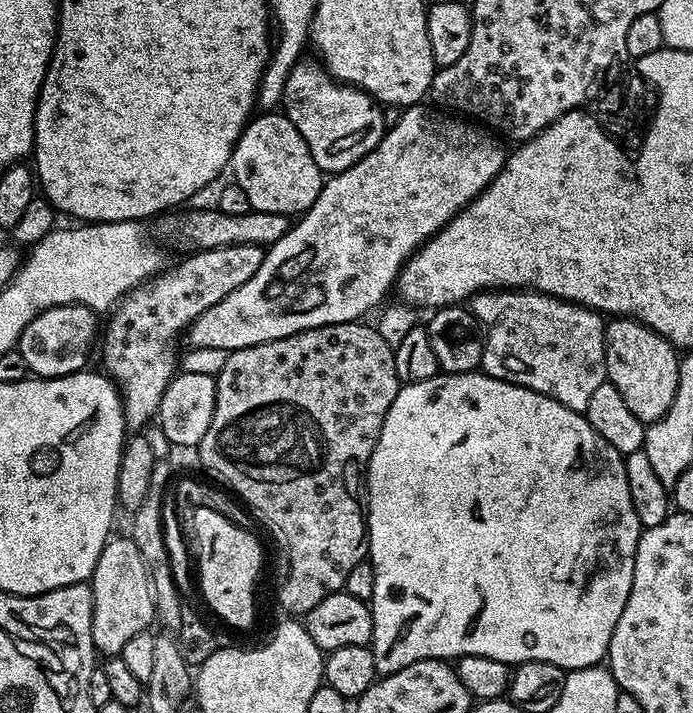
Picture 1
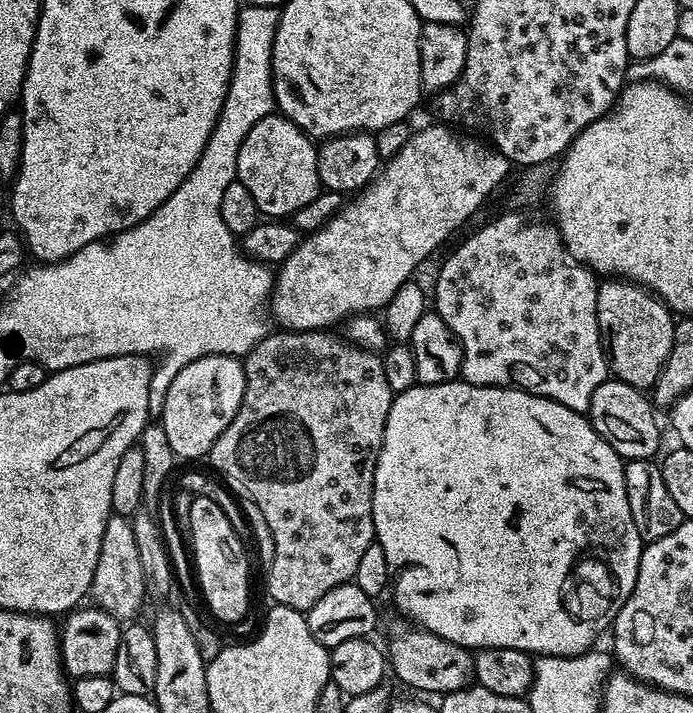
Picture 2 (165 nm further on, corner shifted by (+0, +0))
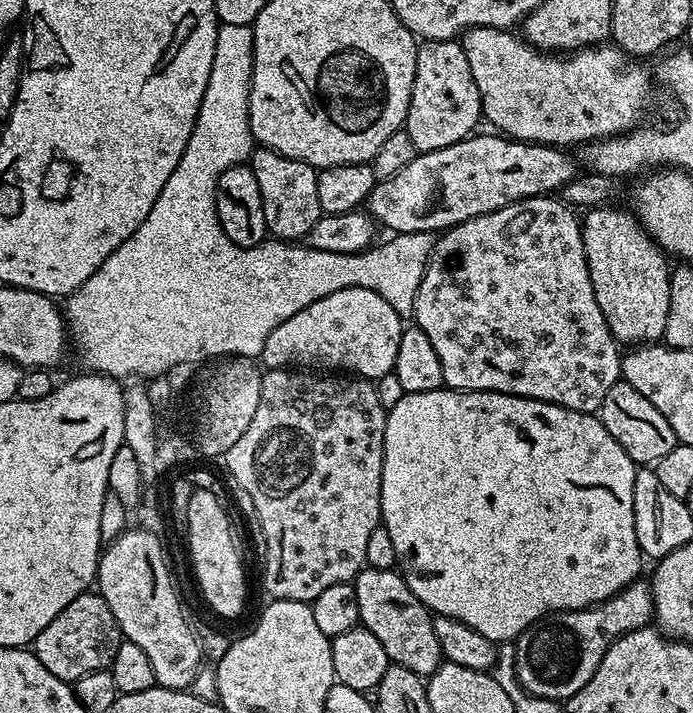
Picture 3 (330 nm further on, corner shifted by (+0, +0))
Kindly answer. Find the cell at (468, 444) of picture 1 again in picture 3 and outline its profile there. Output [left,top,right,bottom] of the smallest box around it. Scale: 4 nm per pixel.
[380,386,642,642]

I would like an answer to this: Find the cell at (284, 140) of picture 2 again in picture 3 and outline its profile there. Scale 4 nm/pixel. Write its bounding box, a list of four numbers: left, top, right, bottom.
[250,147,321,242]

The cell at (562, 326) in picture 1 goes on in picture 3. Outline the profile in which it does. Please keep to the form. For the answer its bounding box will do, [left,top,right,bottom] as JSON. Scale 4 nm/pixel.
[414,195,622,414]

